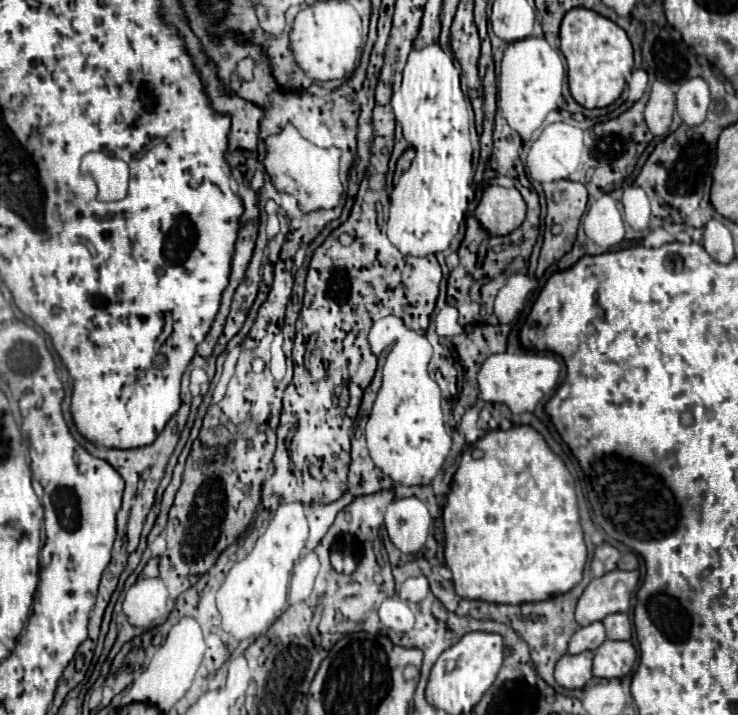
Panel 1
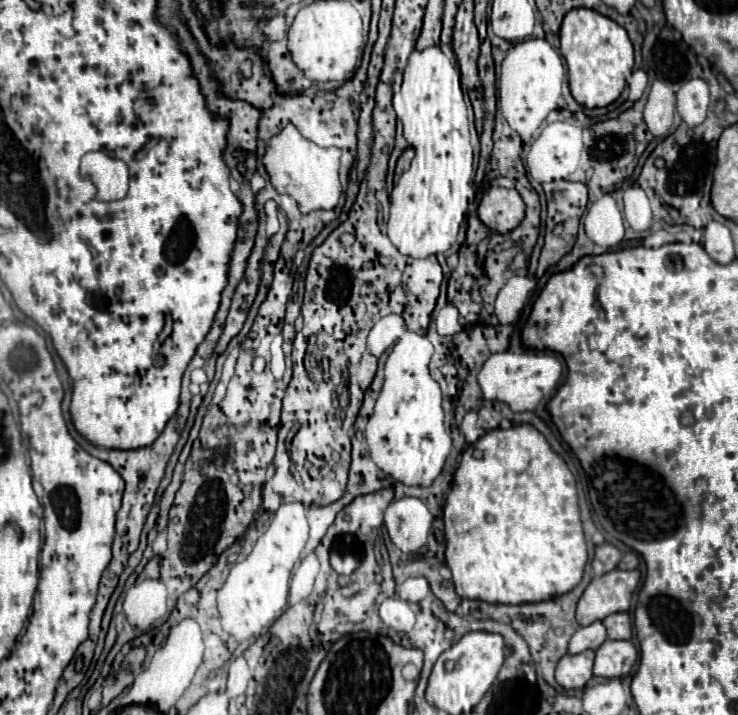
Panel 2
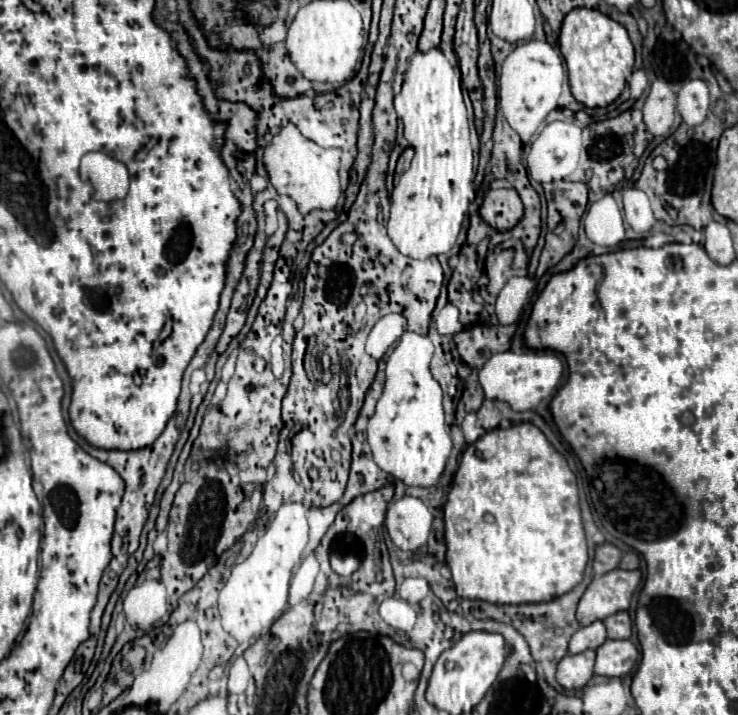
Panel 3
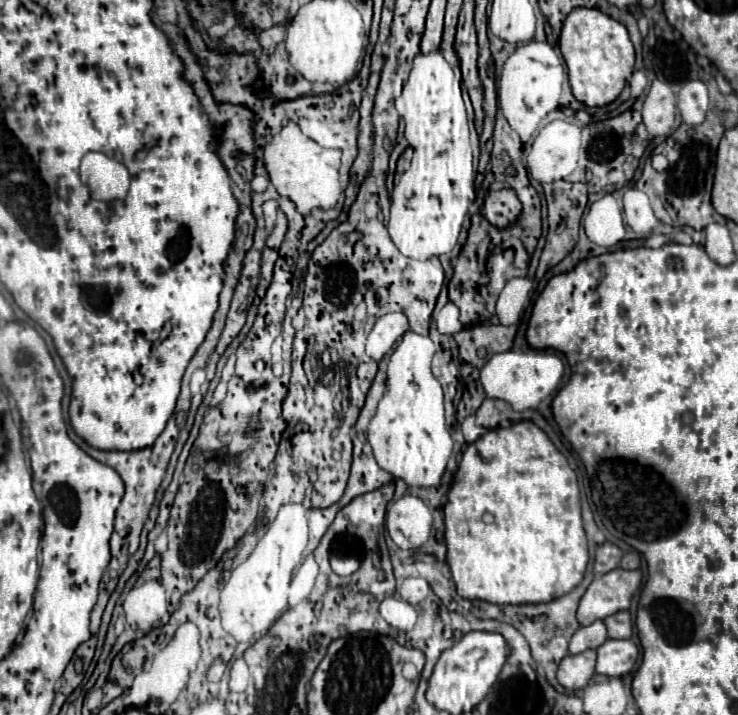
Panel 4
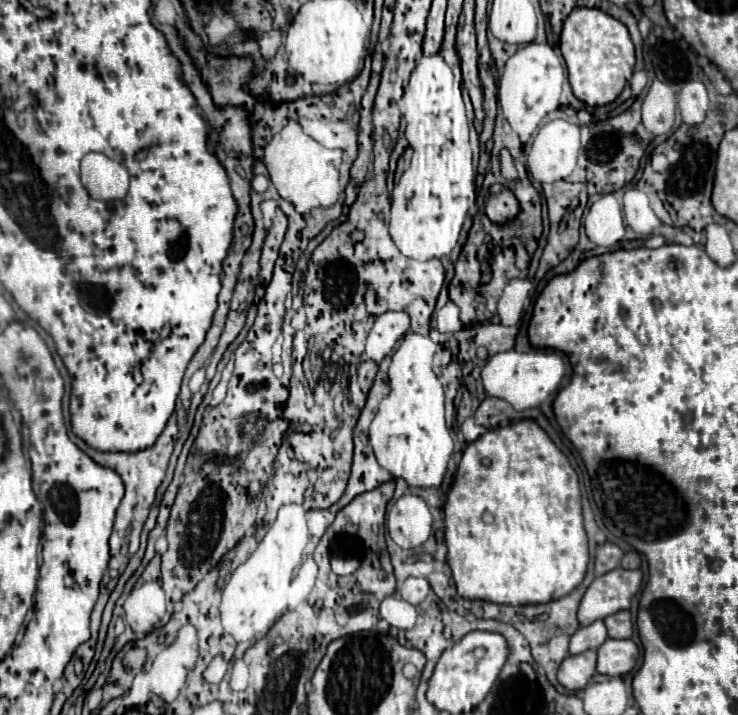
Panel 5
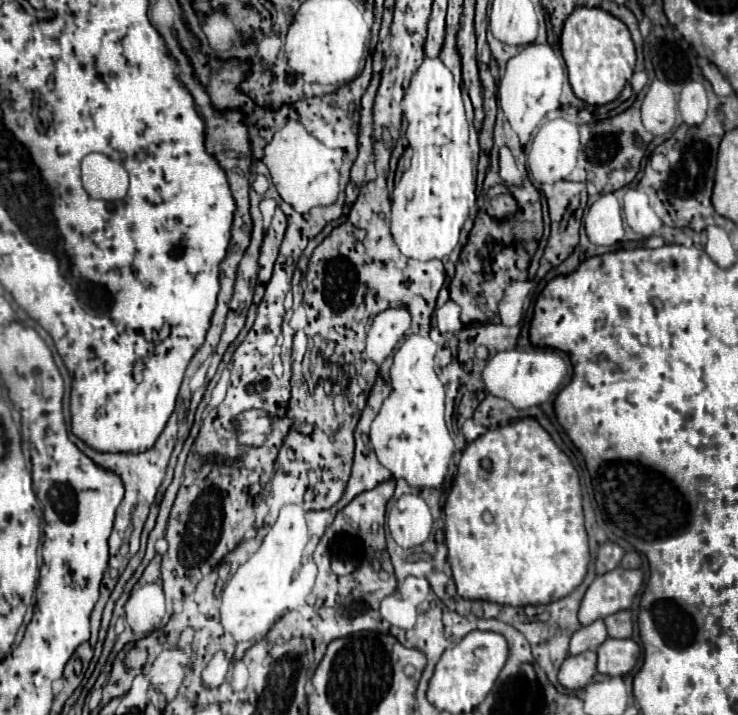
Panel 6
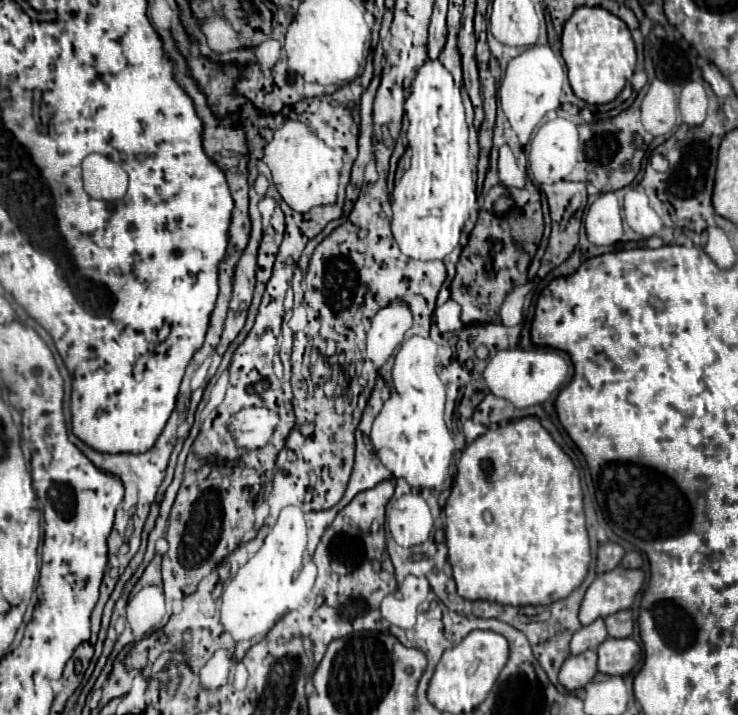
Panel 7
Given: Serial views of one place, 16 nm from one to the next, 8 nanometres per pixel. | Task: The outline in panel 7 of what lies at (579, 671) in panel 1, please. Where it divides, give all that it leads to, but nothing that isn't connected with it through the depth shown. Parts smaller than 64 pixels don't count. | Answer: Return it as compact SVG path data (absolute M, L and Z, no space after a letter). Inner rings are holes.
M586 650L578 656L570 656L560 670L560 684L568 690L578 690L584 688L594 674L598 672L596 668L596 652L594 650Z

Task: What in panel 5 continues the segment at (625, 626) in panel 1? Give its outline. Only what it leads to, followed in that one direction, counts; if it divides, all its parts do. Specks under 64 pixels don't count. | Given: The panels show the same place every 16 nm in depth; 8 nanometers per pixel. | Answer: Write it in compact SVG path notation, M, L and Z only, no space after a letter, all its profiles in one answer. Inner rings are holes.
M622 610L622 612L616 612L604 618L604 624L608 628L610 638L630 638L632 636L632 618L628 610Z

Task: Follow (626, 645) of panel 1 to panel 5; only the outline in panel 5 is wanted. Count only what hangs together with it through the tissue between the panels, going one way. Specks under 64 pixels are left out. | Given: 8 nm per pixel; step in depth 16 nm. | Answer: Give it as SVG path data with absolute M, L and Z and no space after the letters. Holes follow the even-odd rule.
M608 638L598 648L598 672L606 676L624 676L636 666L638 654L640 650L632 640Z

